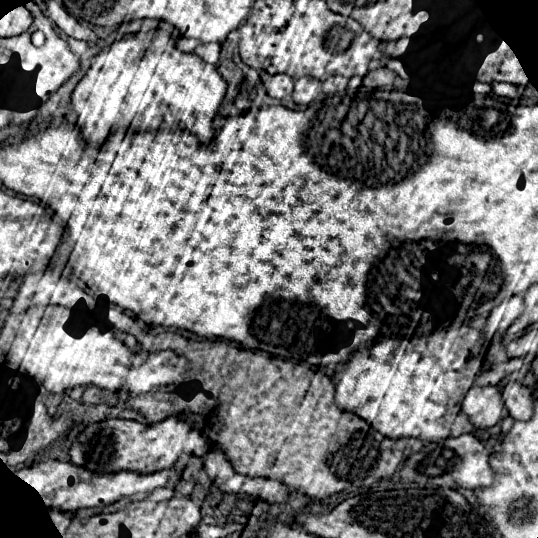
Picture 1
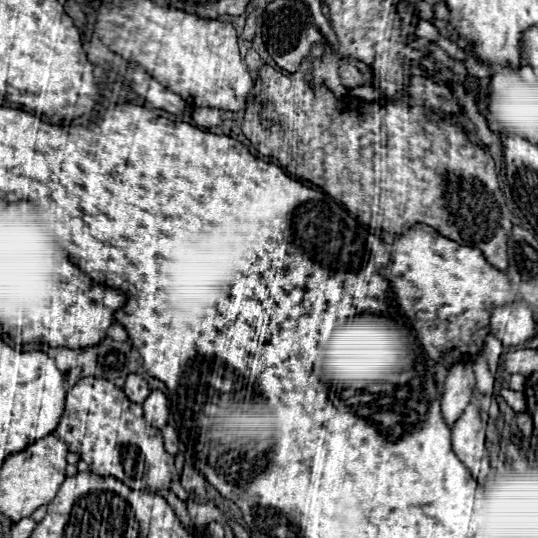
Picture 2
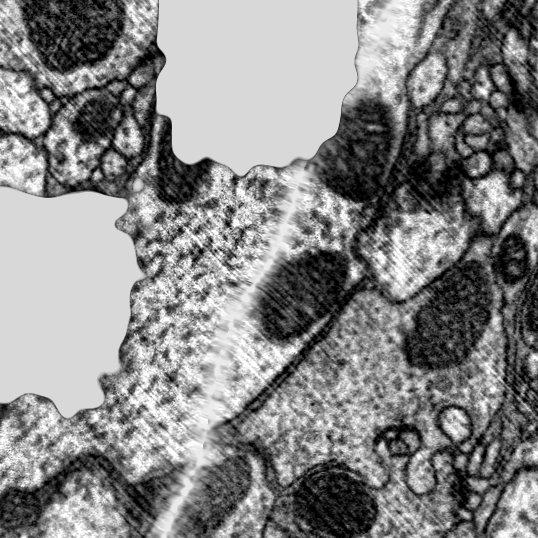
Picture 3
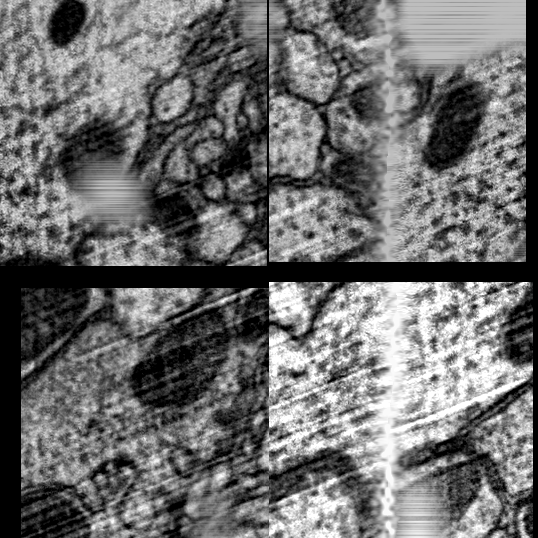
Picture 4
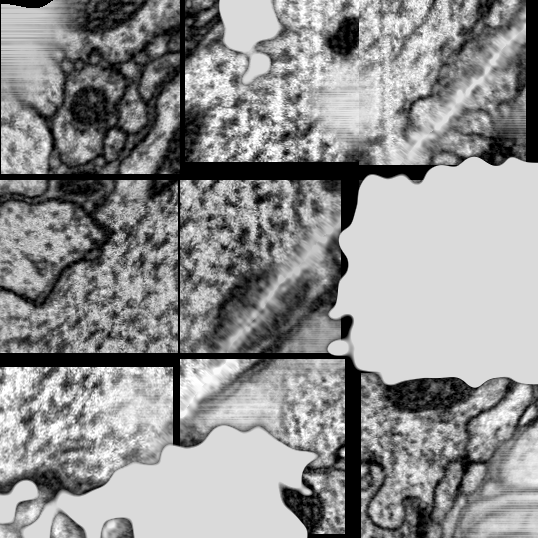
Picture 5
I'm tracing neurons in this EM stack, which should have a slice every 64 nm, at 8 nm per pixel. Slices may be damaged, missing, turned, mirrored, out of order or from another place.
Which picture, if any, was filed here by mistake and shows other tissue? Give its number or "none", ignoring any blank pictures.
none

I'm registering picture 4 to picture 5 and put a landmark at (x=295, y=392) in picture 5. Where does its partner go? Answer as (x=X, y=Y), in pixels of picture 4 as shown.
(x=54, y=411)

